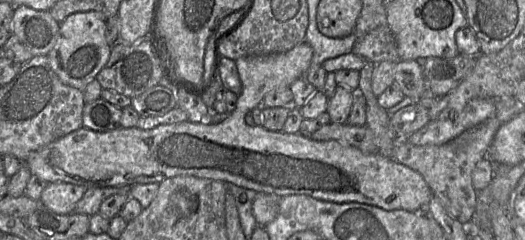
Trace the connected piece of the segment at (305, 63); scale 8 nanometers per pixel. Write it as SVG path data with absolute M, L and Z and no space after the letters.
M305 41L296 45L291 50L278 53L278 54L269 54L269 55L259 55L259 56L245 56L238 58L235 60L235 66L238 72L238 76L241 82L241 92L238 95L238 99L236 102L235 109L230 113L229 117L217 124L212 123L202 123L202 122L190 122L184 121L181 123L174 123L174 124L165 124L159 125L152 129L140 129L137 126L132 128L123 128L119 127L117 129L105 132L94 131L85 127L80 127L79 129L51 142L50 144L44 146L43 148L32 152L25 162L23 162L28 169L30 170L32 175L39 177L40 179L48 182L48 183L57 183L57 182L66 182L75 185L85 186L87 188L92 187L112 187L112 186L133 186L136 184L148 184L148 183L161 183L165 179L176 177L176 176L194 176L198 178L206 178L224 182L225 184L234 184L239 187L254 190L257 193L265 193L265 194L274 194L279 197L283 197L286 195L308 195L315 199L334 202L334 203L349 203L349 202L357 202L362 204L368 204L380 207L384 210L397 210L402 209L410 212L417 212L421 210L425 210L428 203L430 202L433 193L424 180L424 178L419 174L417 171L409 168L406 165L403 165L392 157L385 157L379 153L371 154L365 153L359 150L356 147L351 145L340 143L336 140L328 140L328 141L316 141L311 139L309 136L304 136L301 133L284 133L282 131L269 131L262 126L249 126L245 123L245 116L247 113L251 112L256 107L262 104L262 100L264 96L273 90L284 89L289 87L296 79L303 77L304 73L309 69L311 64L311 59L313 56L313 49L312 47L306 43Z

